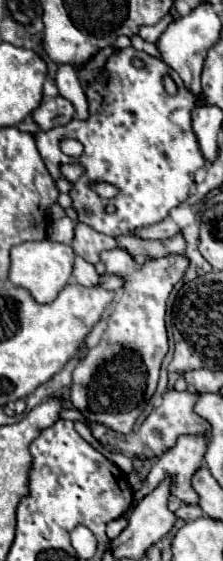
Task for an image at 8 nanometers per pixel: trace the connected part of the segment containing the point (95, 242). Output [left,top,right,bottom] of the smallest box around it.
[73,223,117,263]

